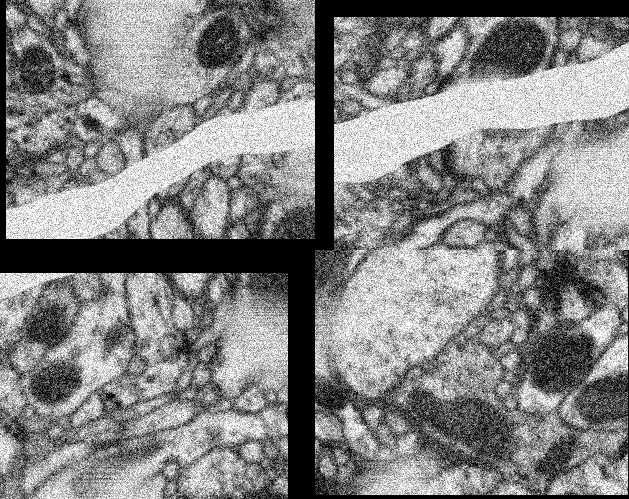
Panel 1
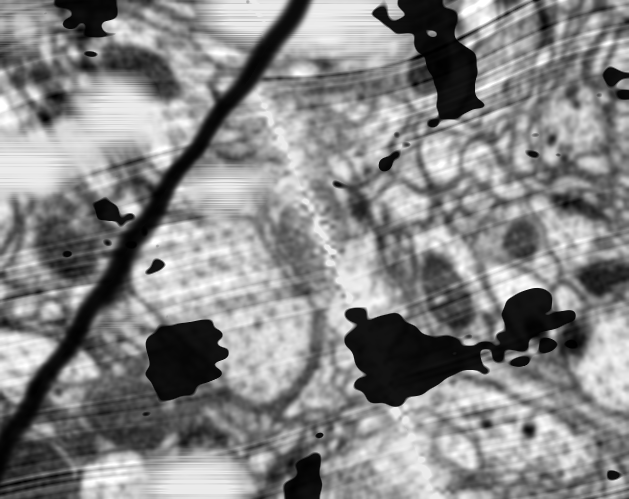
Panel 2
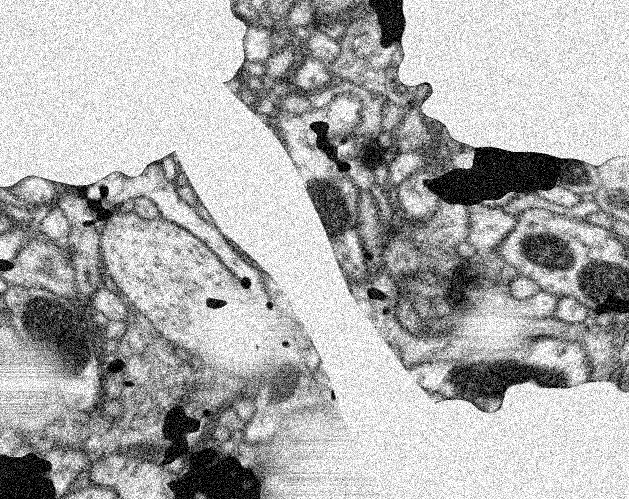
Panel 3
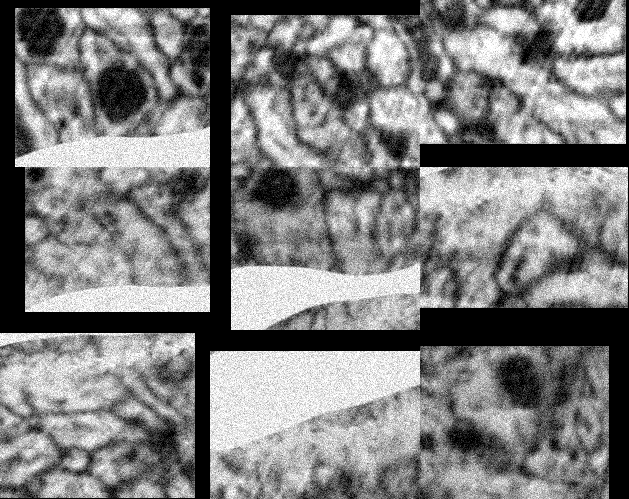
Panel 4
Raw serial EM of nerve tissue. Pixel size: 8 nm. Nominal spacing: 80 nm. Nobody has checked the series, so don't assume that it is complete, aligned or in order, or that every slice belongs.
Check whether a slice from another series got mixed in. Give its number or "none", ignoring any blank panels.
4

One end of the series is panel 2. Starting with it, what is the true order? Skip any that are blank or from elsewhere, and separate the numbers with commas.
2, 1, 3

